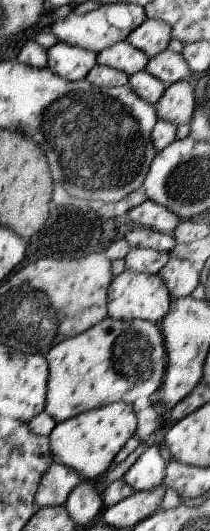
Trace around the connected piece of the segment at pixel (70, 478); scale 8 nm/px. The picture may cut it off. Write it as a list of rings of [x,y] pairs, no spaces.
[[[53,462],[40,479],[35,501],[41,507],[64,505],[70,492],[82,482],[73,468]]]

